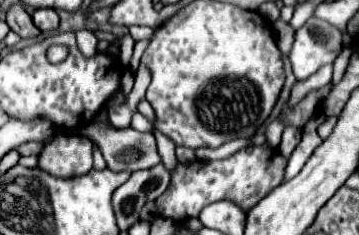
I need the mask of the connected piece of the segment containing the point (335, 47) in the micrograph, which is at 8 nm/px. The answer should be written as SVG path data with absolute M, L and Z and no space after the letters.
M309 18L303 28L295 32L289 52L293 74L297 80L309 78L323 64L329 64L341 52L341 34L327 22Z

